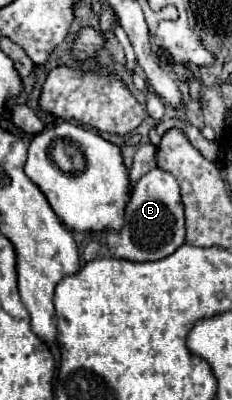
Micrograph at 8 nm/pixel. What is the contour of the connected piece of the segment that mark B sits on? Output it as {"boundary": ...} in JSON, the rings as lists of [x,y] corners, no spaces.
{"boundary":[[[152,169],[134,187],[126,205],[122,229],[110,229],[106,233],[106,247],[118,259],[128,261],[158,261],[172,255],[186,241],[186,217],[180,199],[180,187],[172,173],[164,169]]]}

